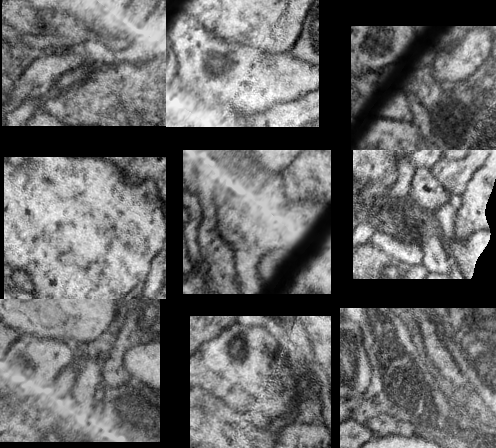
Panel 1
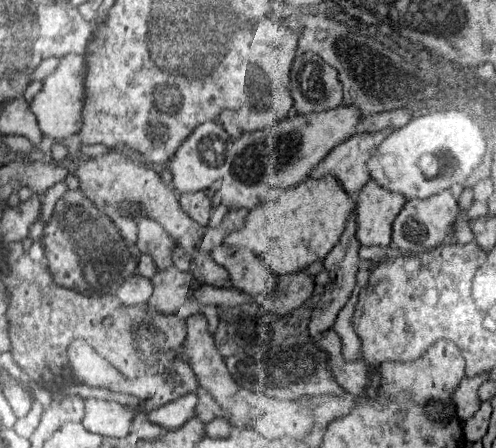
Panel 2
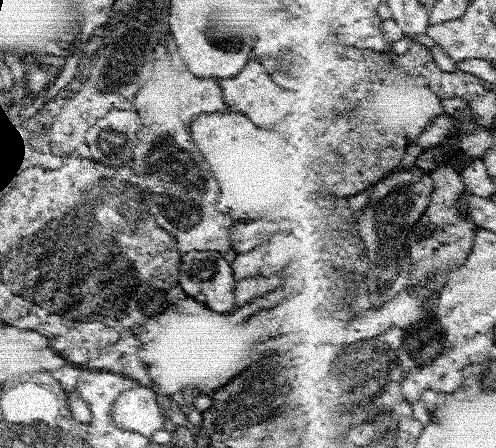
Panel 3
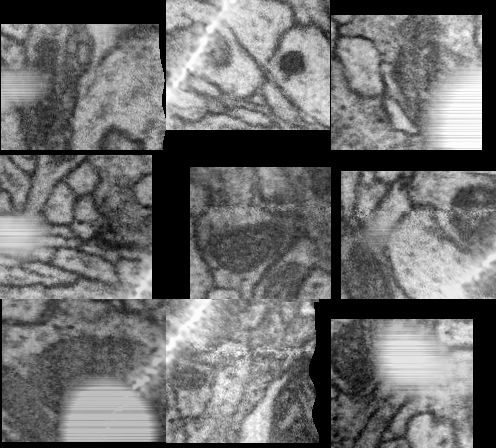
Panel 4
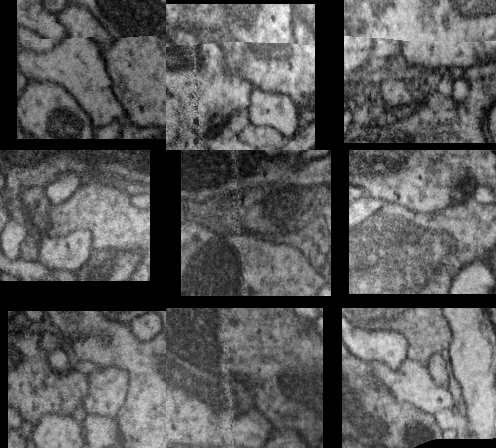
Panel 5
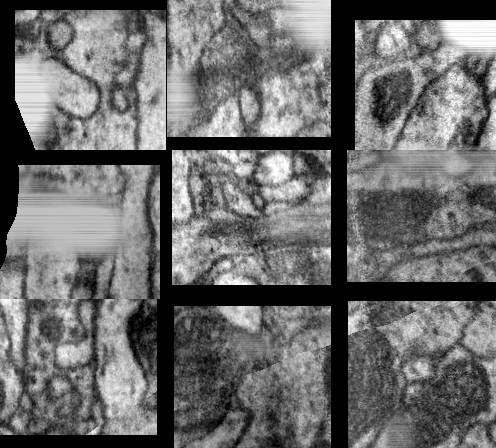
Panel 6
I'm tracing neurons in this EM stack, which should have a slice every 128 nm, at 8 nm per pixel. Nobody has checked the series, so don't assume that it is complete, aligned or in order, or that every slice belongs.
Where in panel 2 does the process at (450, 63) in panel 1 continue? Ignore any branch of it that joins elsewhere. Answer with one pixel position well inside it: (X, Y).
(205, 271)

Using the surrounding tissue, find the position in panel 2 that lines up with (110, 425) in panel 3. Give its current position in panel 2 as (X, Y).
(45, 94)

